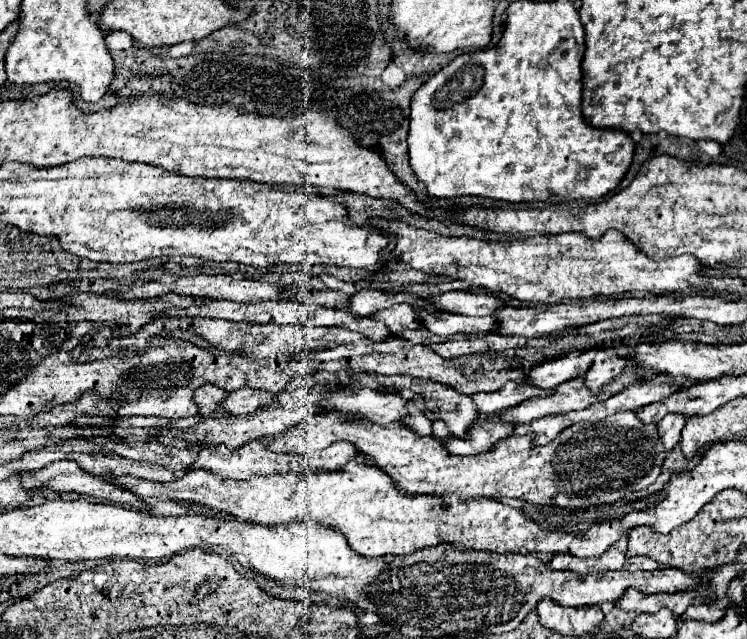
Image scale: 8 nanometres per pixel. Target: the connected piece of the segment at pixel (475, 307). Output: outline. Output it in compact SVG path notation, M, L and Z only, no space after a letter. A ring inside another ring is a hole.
M446 292L434 296L432 302L450 314L464 316L490 316L496 308L504 306L504 302L492 294L476 294L476 292Z

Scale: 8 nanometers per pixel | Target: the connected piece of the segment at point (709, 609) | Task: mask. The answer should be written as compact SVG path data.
M722 598L722 600L716 600L714 604L698 604L698 606L690 606L686 614L680 616L678 622L684 622L684 620L706 620L706 622L720 622L724 618L724 612L728 610L730 606L730 598Z

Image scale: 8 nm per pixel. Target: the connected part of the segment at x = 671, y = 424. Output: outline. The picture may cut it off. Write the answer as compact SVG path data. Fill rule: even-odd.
M668 414L658 422L658 432L662 438L662 444L666 450L672 450L680 442L680 430L686 424L686 416L680 414Z

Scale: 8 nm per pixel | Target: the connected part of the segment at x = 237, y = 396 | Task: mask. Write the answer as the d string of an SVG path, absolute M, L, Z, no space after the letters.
M240 388L240 390L228 392L222 408L228 416L246 416L246 414L254 412L256 408L268 406L274 402L276 402L276 398L272 392L254 390L254 388Z

